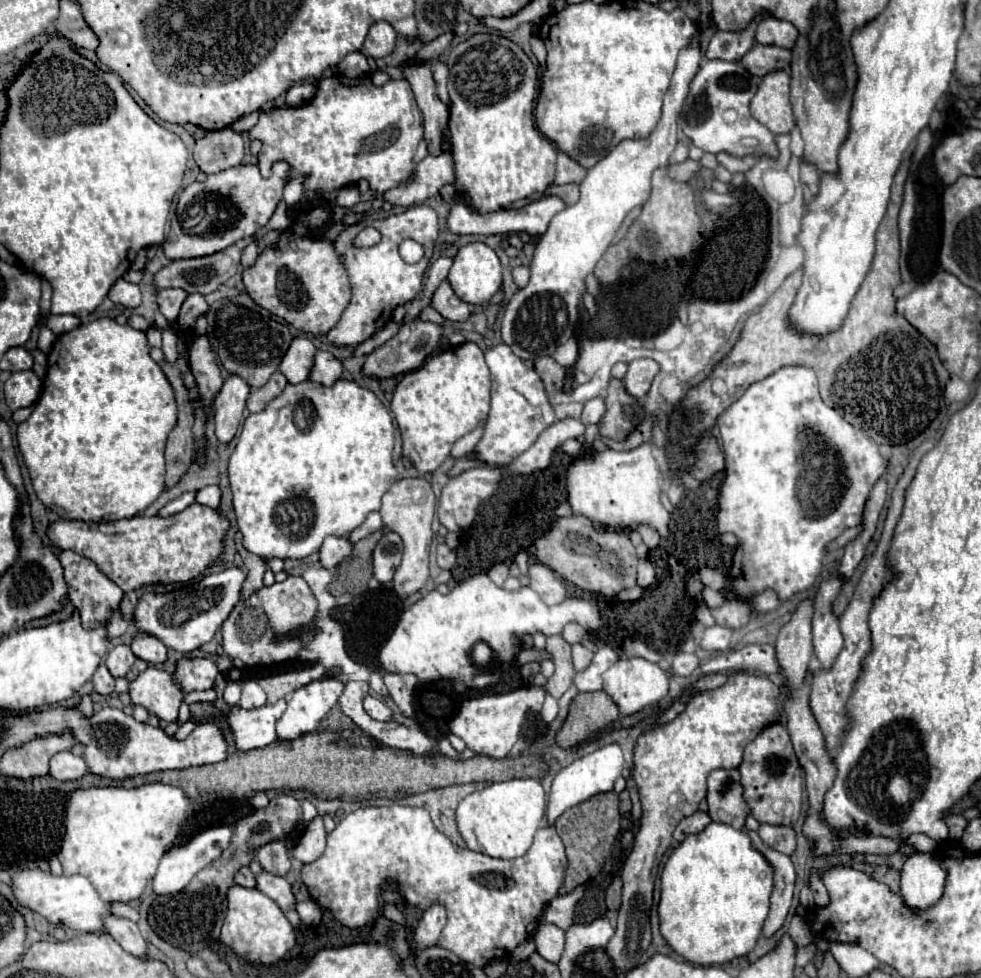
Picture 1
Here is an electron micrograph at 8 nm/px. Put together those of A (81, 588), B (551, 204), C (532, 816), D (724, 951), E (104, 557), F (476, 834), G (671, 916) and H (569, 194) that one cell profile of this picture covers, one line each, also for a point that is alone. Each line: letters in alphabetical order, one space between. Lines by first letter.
A
B
C F
D G
E
H

